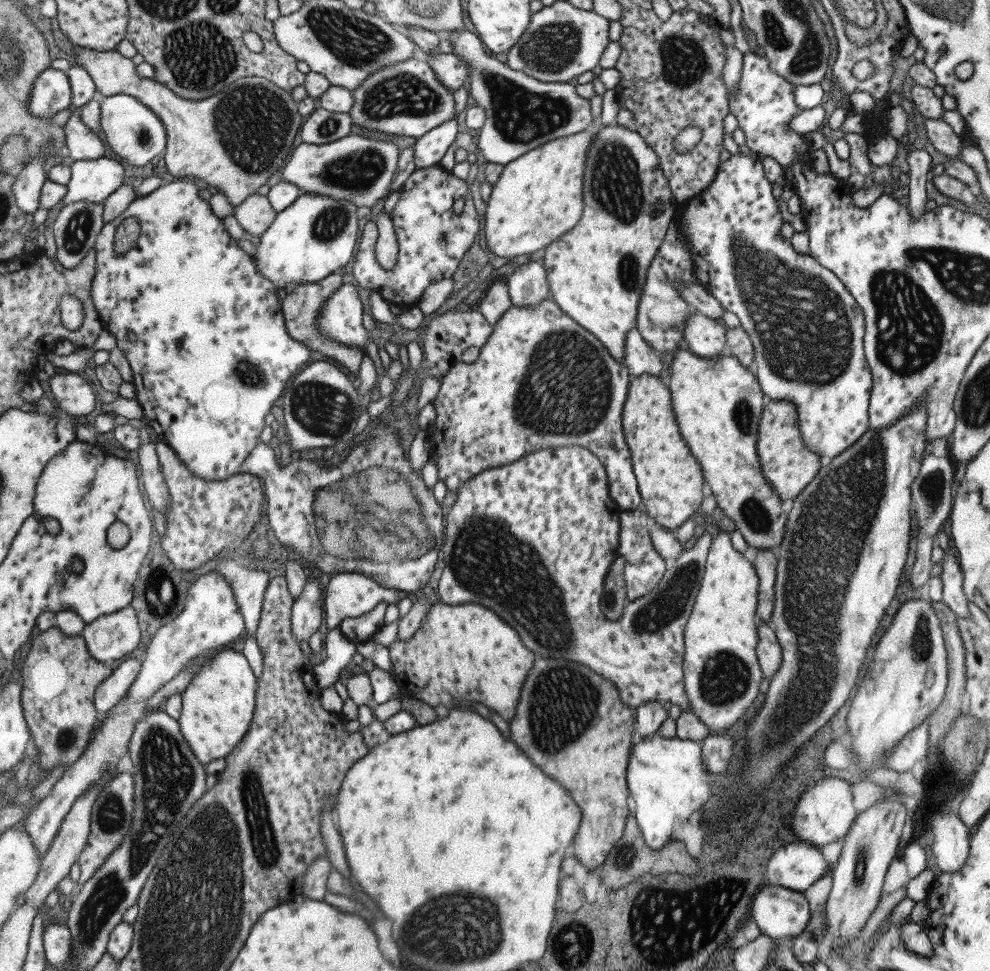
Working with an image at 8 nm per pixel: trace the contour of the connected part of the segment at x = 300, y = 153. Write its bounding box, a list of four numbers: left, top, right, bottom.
[282,133,401,207]

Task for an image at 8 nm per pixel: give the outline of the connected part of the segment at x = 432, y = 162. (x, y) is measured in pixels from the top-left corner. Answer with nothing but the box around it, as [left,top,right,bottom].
[413,119,458,169]

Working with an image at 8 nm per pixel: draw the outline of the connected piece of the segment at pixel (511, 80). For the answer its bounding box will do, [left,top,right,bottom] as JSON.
[447,28,592,165]

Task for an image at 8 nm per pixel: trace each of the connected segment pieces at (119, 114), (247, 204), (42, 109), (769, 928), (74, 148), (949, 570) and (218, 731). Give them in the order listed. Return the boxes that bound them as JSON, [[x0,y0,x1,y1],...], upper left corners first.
[[100,94,167,167],[235,194,276,239],[28,67,72,118],[748,885,811,939],[66,110,106,160],[940,549,970,617],[180,648,257,765]]

